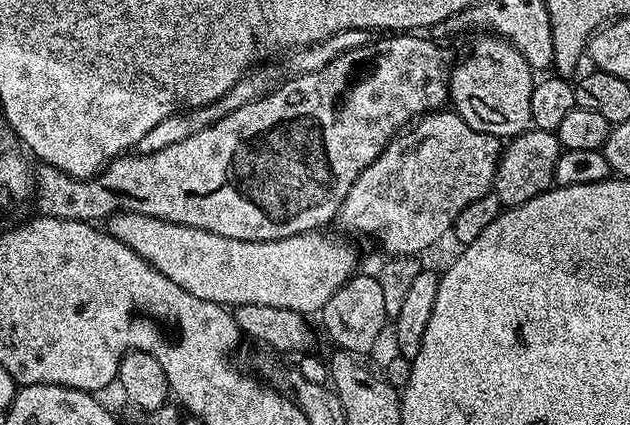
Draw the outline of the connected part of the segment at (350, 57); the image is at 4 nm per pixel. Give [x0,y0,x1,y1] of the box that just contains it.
[33,32,452,242]

